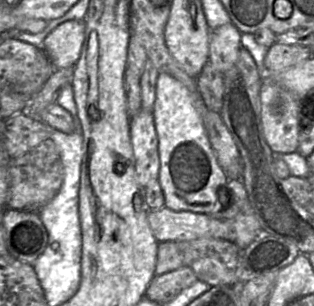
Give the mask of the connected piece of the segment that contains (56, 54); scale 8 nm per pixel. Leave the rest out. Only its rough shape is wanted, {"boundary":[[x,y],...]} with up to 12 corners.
{"boundary":[[70,20],[44,39],[55,69],[75,66],[85,20]]}

